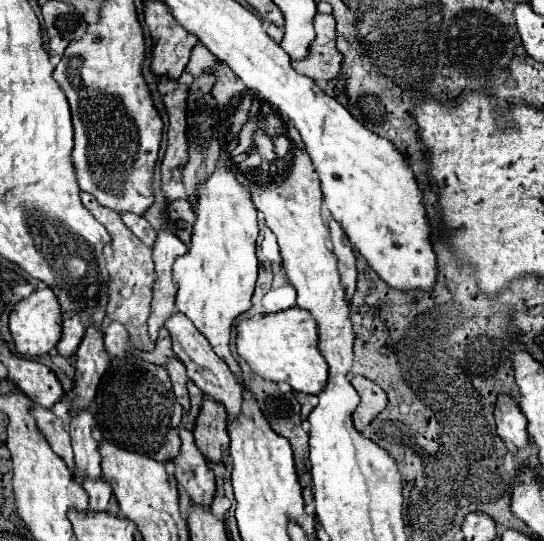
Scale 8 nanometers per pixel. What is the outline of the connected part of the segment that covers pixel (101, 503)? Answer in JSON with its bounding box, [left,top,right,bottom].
[82,478,112,512]

